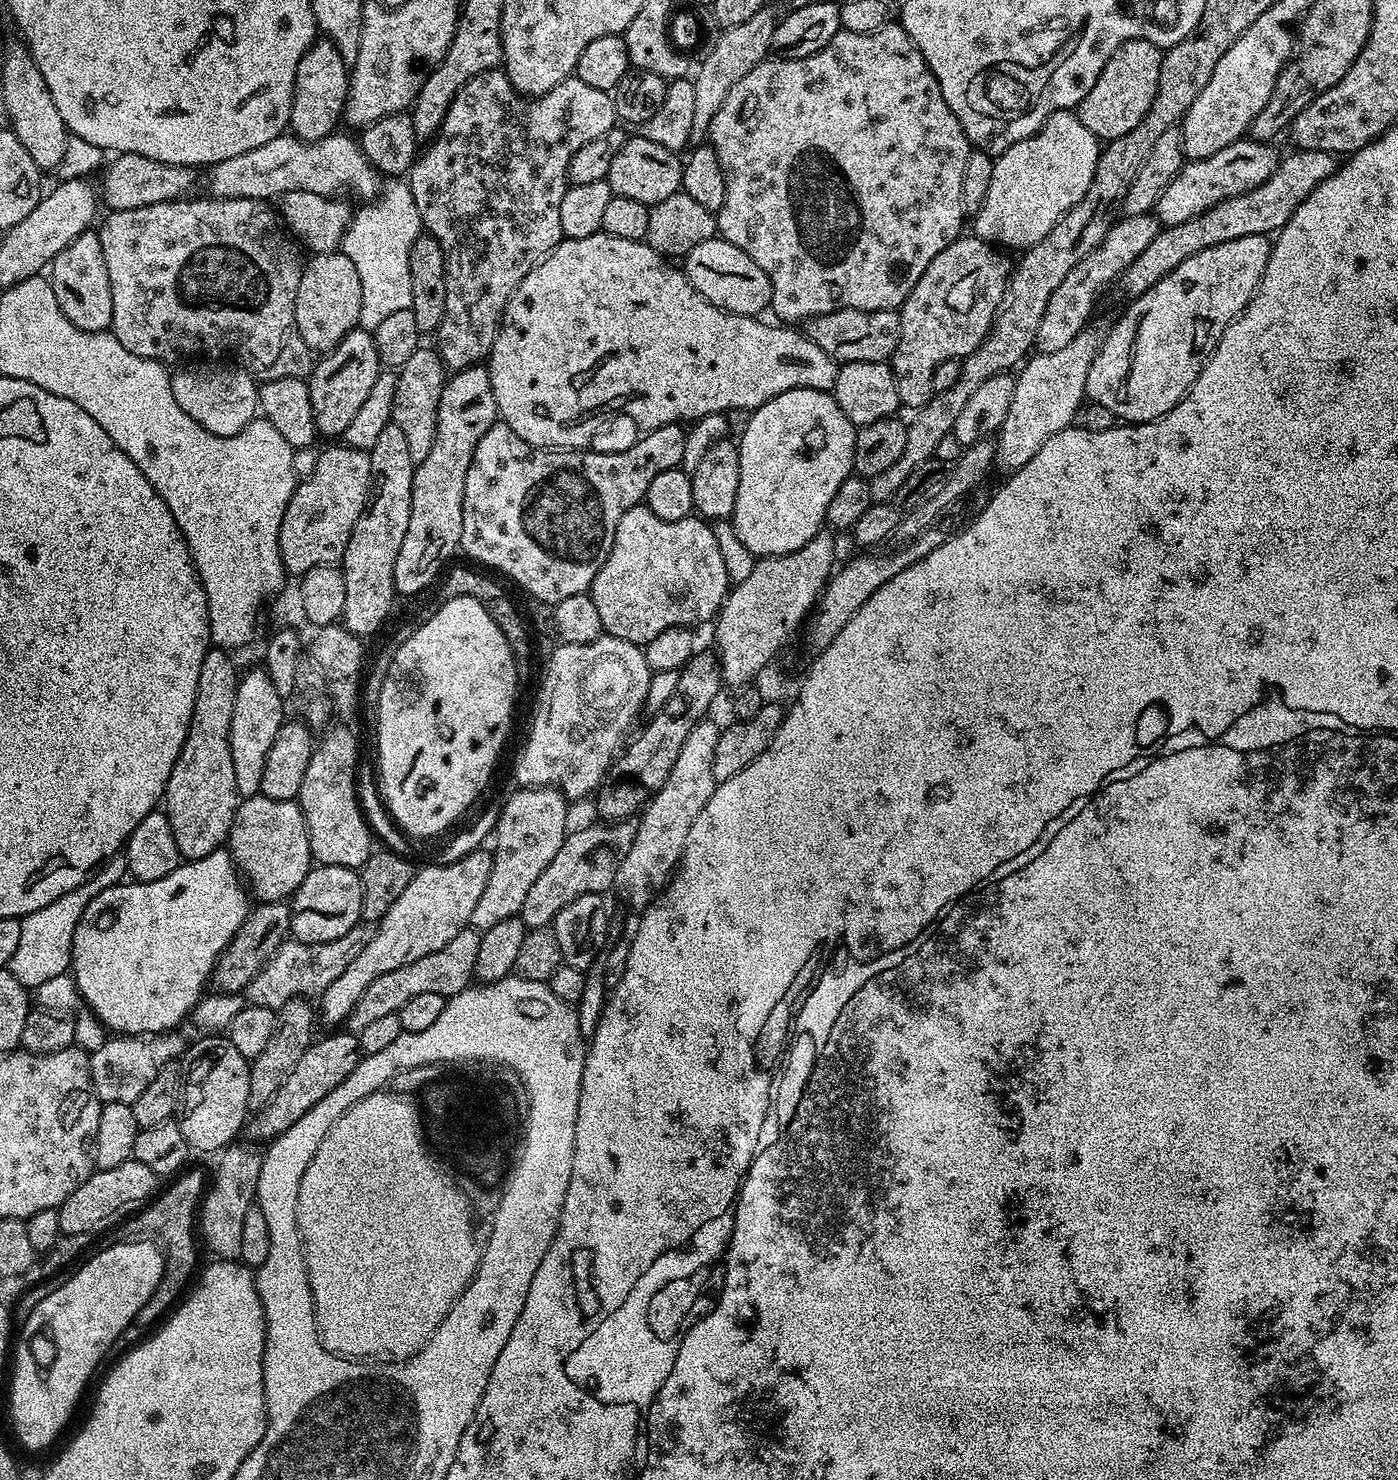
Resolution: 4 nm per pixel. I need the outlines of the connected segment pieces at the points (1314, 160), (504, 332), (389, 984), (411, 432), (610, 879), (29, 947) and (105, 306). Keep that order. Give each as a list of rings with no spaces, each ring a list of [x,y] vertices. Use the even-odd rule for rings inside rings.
[[[1305,148],[1292,150],[1288,157],[1285,155],[1281,159],[1276,172],[1270,174],[1264,184],[1210,206],[1210,210],[1190,218],[1190,222],[1178,222],[1178,226],[1169,228],[1161,227],[1154,242],[1150,242],[1150,246],[1146,246],[1146,250],[1142,250],[1142,254],[1138,254],[1138,258],[1126,266],[1126,270],[1122,270],[1114,285],[1115,291],[1129,292],[1132,298],[1141,296],[1150,286],[1166,278],[1170,270],[1182,266],[1186,258],[1198,254],[1198,250],[1218,246],[1218,242],[1230,242],[1233,238],[1246,238],[1250,234],[1271,237],[1284,228],[1286,222],[1290,222],[1294,210],[1298,210],[1298,206],[1302,206],[1302,202],[1306,202],[1312,191],[1326,178],[1330,178],[1337,167],[1338,160],[1333,153]]]
[[[603,230],[590,234],[590,238],[567,238],[560,241],[550,255],[534,265],[530,274],[518,282],[514,294],[504,308],[504,319],[500,321],[500,331],[490,353],[486,367],[488,377],[494,390],[494,402],[499,419],[518,434],[526,442],[539,448],[580,448],[590,431],[589,418],[598,410],[628,407],[628,411],[636,417],[641,430],[661,428],[677,422],[695,422],[701,416],[716,413],[727,414],[732,409],[755,410],[762,407],[770,398],[778,394],[786,394],[786,390],[809,388],[819,392],[831,392],[836,381],[837,361],[832,359],[822,346],[815,344],[803,331],[795,332],[792,326],[777,326],[775,323],[763,324],[763,319],[755,316],[739,316],[733,312],[722,310],[710,303],[705,296],[698,294],[694,286],[679,267],[671,268],[669,261],[656,252],[644,240],[630,238],[614,238]]]
[[[469,926],[463,928],[442,950],[434,950],[434,954],[426,954],[426,958],[418,958],[418,962],[406,962],[406,966],[398,966],[398,970],[390,970],[390,974],[382,974],[382,978],[374,978],[362,998],[358,998],[358,1006],[347,1018],[347,1031],[360,1033],[370,1022],[385,1014],[399,1014],[402,1006],[410,1002],[417,994],[442,994],[444,997],[456,996],[463,988],[473,983],[478,962],[478,946],[480,932]]]
[[[427,346],[416,349],[414,354],[395,373],[396,389],[392,392],[391,423],[406,434],[406,443],[410,449],[410,458],[416,465],[421,464],[430,454],[430,446],[434,446],[434,434],[438,426],[438,402],[442,398],[442,390],[446,383],[446,369],[439,351],[432,352]]]
[[[628,818],[599,823],[588,824],[577,832],[576,829],[569,831],[564,837],[558,854],[554,854],[550,866],[546,866],[546,870],[538,874],[538,882],[530,886],[530,894],[526,894],[526,902],[522,902],[519,917],[524,921],[525,928],[531,930],[549,927],[555,920],[558,910],[574,902],[574,898],[591,892],[607,893],[615,885],[618,866],[630,850],[638,834],[638,828],[635,828],[632,825],[633,821]]]
[[[123,854],[111,856],[103,868],[97,870],[85,884],[62,894],[50,906],[42,906],[42,910],[34,910],[34,914],[20,920],[22,935],[18,941],[18,950],[14,950],[14,958],[10,958],[7,969],[29,990],[37,990],[44,982],[67,973],[72,966],[72,943],[74,930],[90,902],[102,894],[110,886],[121,883],[128,872],[128,860]]]
[[[95,231],[83,232],[66,250],[52,259],[50,283],[60,303],[62,314],[83,332],[107,332],[112,326],[114,302],[110,298],[110,274],[102,254],[102,242]]]

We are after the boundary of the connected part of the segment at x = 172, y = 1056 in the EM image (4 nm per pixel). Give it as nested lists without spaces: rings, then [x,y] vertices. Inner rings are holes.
[[[179,1031],[147,1032],[141,1036],[116,1034],[108,1038],[105,1043],[90,1053],[88,1069],[92,1075],[92,1089],[101,1104],[122,1102],[133,1104],[150,1086],[154,1074],[162,1070],[162,1066],[179,1061],[186,1051],[186,1040],[180,1037]]]

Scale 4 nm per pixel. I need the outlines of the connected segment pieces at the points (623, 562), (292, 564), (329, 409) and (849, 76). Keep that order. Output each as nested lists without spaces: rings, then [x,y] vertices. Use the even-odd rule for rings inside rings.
[[[638,503],[622,514],[618,530],[614,530],[614,546],[594,578],[590,595],[607,635],[643,646],[658,638],[658,634],[667,628],[695,626],[713,619],[729,591],[725,563],[722,562],[711,523],[695,515],[681,520],[663,520],[643,503]]]
[[[340,444],[337,448],[328,448],[316,460],[312,473],[303,477],[302,482],[297,483],[294,494],[286,506],[286,514],[282,518],[280,527],[280,557],[284,563],[285,573],[294,574],[299,578],[312,568],[320,564],[339,565],[344,558],[344,551],[350,542],[350,534],[358,522],[358,518],[368,507],[370,489],[372,488],[372,471],[370,470],[370,458],[365,449],[347,448]]]
[[[357,326],[347,332],[330,351],[315,361],[312,375],[307,377],[310,406],[314,410],[316,431],[323,436],[340,436],[360,416],[364,403],[372,396],[380,380],[382,365],[371,331]]]
[[[899,22],[883,24],[870,34],[854,34],[841,30],[814,54],[806,58],[769,58],[763,60],[746,78],[726,94],[726,102],[718,106],[718,114],[708,123],[707,143],[712,145],[714,154],[718,154],[718,162],[722,166],[722,174],[726,180],[726,198],[716,213],[716,226],[719,239],[738,246],[762,270],[766,270],[766,278],[770,278],[772,302],[770,312],[780,322],[807,322],[813,316],[830,314],[834,310],[853,308],[854,310],[896,310],[914,290],[914,282],[926,274],[926,266],[946,250],[955,240],[959,240],[966,228],[964,216],[966,210],[962,206],[962,174],[966,174],[966,158],[970,158],[973,147],[969,144],[954,110],[946,106],[946,98],[942,98],[942,90],[938,86],[938,78],[930,70],[926,58],[914,46],[910,34]]]

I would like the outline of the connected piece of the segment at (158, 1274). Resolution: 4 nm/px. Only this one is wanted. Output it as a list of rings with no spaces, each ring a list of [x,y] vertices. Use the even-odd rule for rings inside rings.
[[[128,1238],[125,1244],[112,1244],[109,1248],[104,1248],[101,1252],[96,1252],[69,1280],[64,1280],[56,1289],[45,1291],[42,1302],[38,1302],[38,1306],[34,1306],[34,1310],[30,1314],[30,1318],[23,1321],[20,1332],[20,1341],[15,1341],[14,1356],[16,1352],[16,1361],[12,1364],[12,1385],[8,1388],[8,1416],[12,1419],[12,1432],[16,1435],[16,1440],[24,1448],[29,1448],[32,1452],[40,1452],[43,1448],[48,1448],[60,1436],[60,1431],[68,1424],[68,1419],[72,1416],[72,1411],[76,1408],[76,1403],[80,1400],[80,1395],[84,1392],[84,1387],[88,1384],[88,1379],[96,1372],[96,1367],[100,1364],[100,1359],[107,1354],[112,1348],[112,1343],[127,1330],[133,1327],[138,1310],[142,1310],[142,1306],[146,1306],[146,1302],[150,1302],[150,1294],[154,1294],[154,1290],[158,1286],[158,1282],[164,1273],[164,1253],[151,1239],[148,1238]]]

